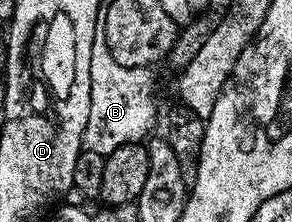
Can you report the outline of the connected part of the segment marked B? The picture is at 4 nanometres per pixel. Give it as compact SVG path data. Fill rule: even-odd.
M105 31L92 38L91 91L92 105L82 137L83 149L107 156L130 142L142 142L156 122L154 73L147 67L121 65L108 48Z

